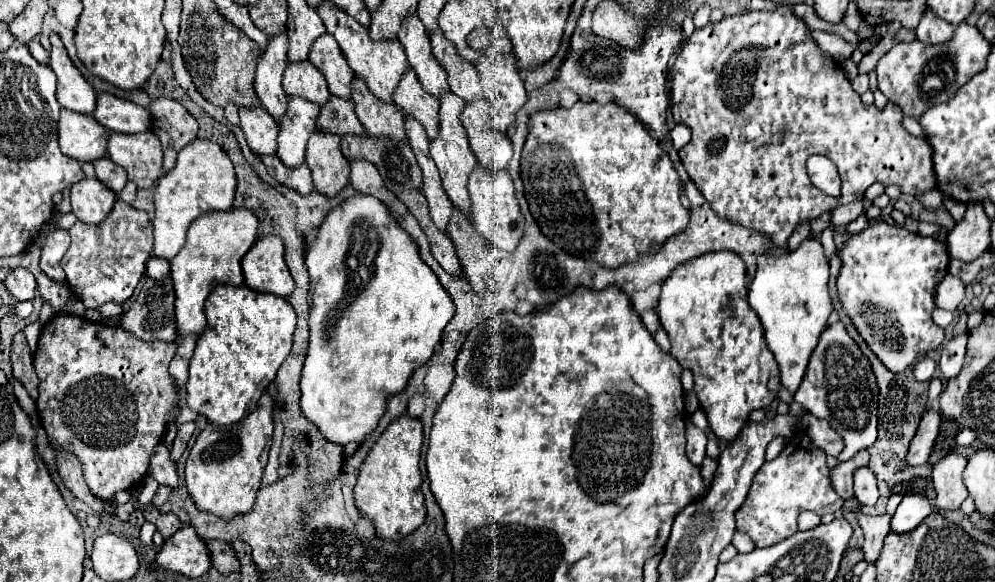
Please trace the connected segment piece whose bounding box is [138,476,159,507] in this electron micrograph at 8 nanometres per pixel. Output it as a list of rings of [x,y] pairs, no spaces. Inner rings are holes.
[[[147,476],[144,482],[143,489],[139,493],[138,501],[141,506],[146,506],[147,503],[151,503],[152,499],[159,487],[159,484],[150,476]]]

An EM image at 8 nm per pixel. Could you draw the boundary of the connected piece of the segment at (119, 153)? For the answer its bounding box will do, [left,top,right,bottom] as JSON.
[107,131,163,189]

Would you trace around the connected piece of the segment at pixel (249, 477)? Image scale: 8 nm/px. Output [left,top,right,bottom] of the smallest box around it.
[185,393,273,521]

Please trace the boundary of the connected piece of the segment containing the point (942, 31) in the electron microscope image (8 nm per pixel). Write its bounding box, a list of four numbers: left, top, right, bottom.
[915,9,955,45]

